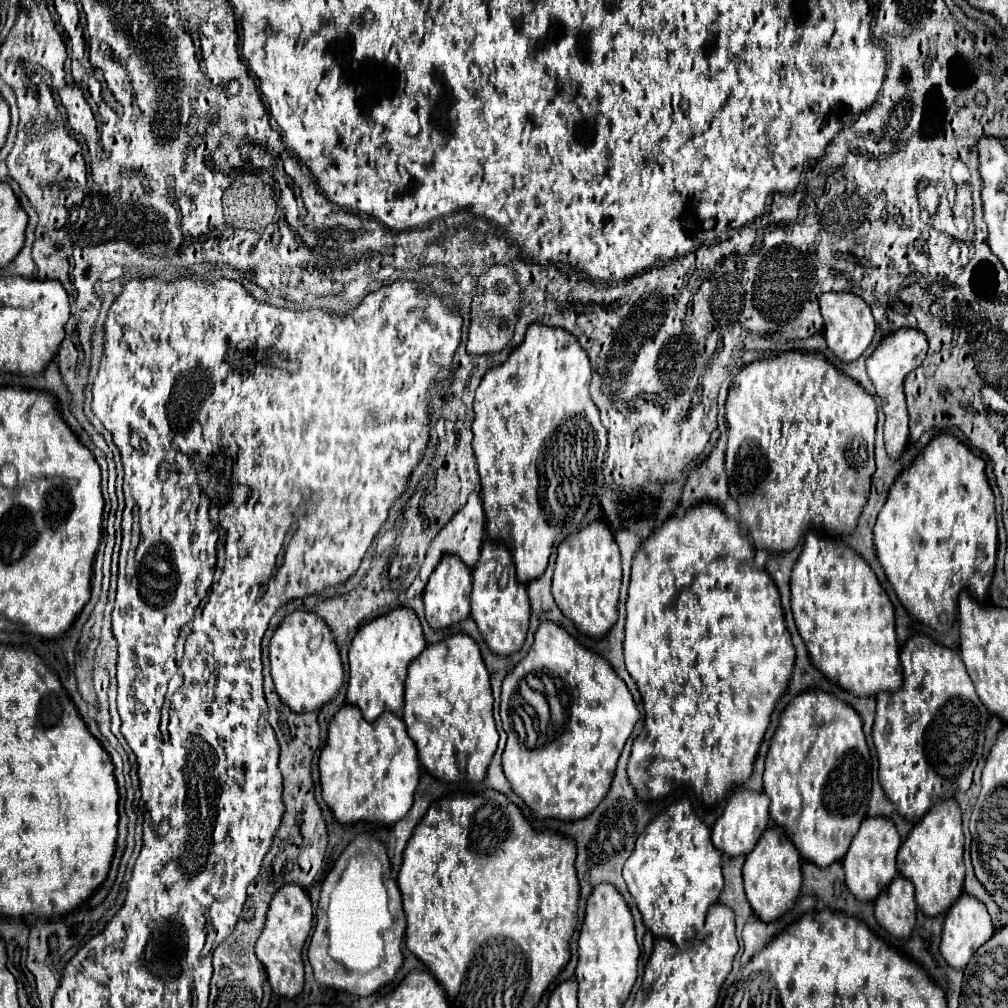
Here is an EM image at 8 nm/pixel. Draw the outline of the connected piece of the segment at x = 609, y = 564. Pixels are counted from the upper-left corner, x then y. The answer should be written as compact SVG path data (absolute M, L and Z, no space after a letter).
M597 520L587 524L577 534L571 534L559 544L555 574L553 574L553 598L561 612L579 628L579 632L591 638L603 638L617 620L617 600L621 588L621 558L619 546L611 528Z

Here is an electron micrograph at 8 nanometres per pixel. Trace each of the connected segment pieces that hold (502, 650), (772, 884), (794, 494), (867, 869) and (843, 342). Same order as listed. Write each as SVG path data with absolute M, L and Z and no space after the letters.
M483 544L479 564L472 570L471 616L495 656L509 656L521 650L529 630L531 608L527 588L515 578L513 560L503 544Z
M771 826L751 854L745 856L743 880L747 900L759 920L773 922L791 910L801 894L801 856L781 826Z
M783 352L775 358L767 360L755 360L747 364L735 378L729 388L727 396L727 424L729 424L729 442L725 452L725 468L729 478L729 494L741 508L741 524L745 524L749 536L753 538L755 548L763 548L769 552L789 552L797 546L805 530L813 526L825 528L829 534L853 534L857 526L857 518L867 504L869 488L871 488L871 476L875 472L875 456L873 456L873 440L875 440L875 424L877 424L877 404L873 396L853 378L845 376L833 364L825 360L819 352Z
M883 816L865 818L851 840L851 848L843 858L843 872L845 872L845 886L847 890L861 902L875 902L877 896L889 886L889 882L897 876L895 856L897 848L901 846L901 838L897 828L891 820Z
M827 292L827 294L821 294L819 304L821 304L823 322L825 322L823 336L827 340L829 350L843 362L857 360L867 350L867 346L871 344L875 328L877 328L869 304L861 296L855 296L855 294L849 294L849 292Z

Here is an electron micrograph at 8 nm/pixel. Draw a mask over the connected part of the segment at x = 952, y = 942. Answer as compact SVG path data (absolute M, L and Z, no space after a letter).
M961 894L959 900L949 908L943 924L943 940L941 940L941 954L953 968L965 968L971 956L977 952L981 944L985 944L995 934L995 928L991 924L991 918L987 914L987 908L973 896Z

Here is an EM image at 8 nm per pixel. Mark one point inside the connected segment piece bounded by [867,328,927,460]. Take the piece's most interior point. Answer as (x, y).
(899, 353)

